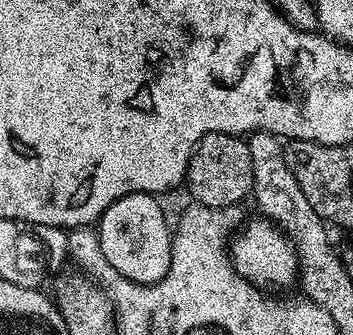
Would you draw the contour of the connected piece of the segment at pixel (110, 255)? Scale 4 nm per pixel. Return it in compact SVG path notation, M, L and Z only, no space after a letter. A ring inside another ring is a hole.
M130 194L121 196L99 217L97 233L99 247L109 264L121 276L133 280L142 286L151 286L160 282L169 272L171 263L171 235L172 227L167 226L167 218L163 215L163 206L154 194Z

